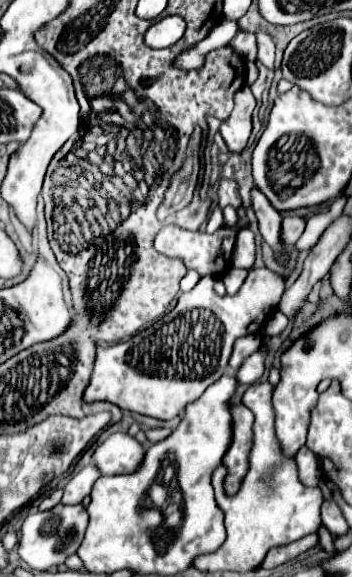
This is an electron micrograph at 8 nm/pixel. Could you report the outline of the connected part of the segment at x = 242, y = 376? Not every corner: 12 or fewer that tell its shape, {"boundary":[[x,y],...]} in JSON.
{"boundary":[[264,343],[238,369],[236,379],[254,385],[264,375],[268,345]]}

